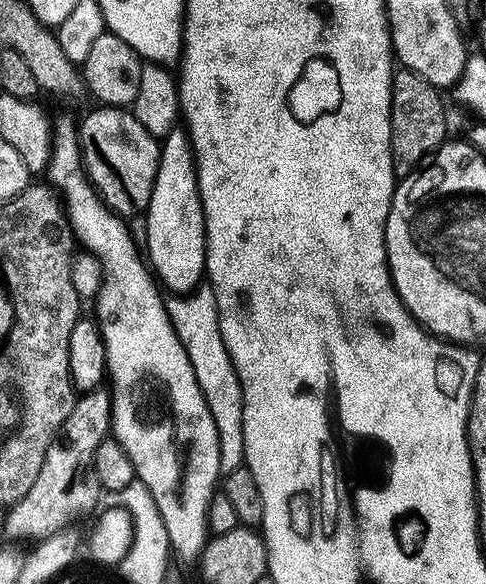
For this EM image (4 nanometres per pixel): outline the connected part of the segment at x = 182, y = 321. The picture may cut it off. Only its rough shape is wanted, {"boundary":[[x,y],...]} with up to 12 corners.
{"boundary":[[203,285],[166,299],[222,442],[222,470],[246,461],[244,393]]}

